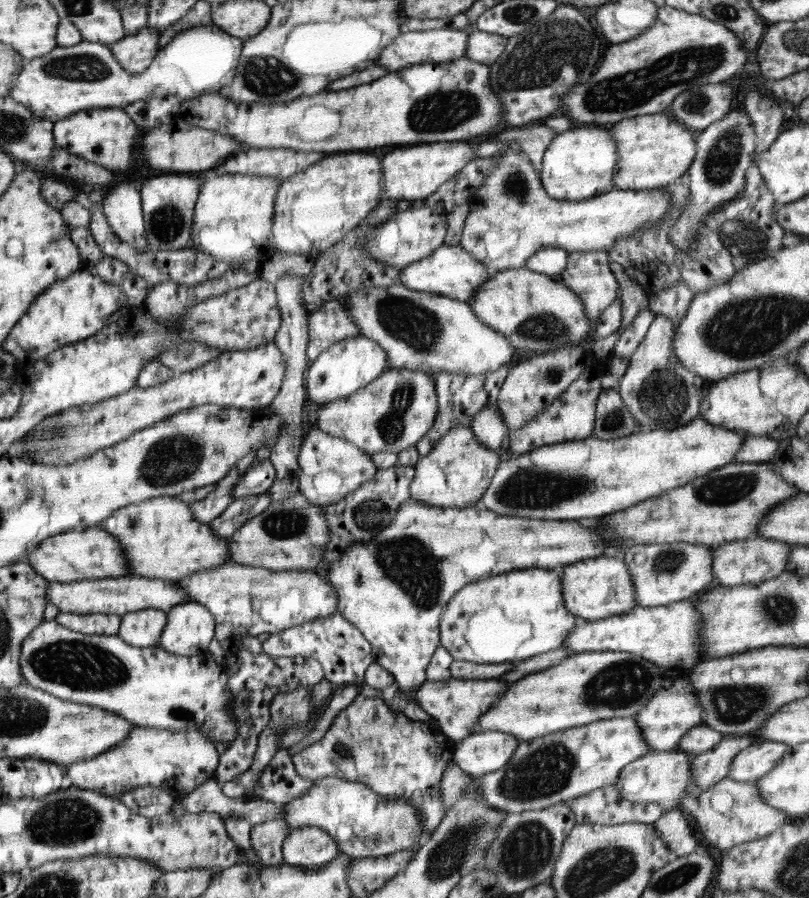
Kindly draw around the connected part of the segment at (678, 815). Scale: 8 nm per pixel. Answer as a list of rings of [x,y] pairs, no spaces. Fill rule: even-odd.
[[[678,809],[670,810],[654,826],[660,840],[668,846],[674,857],[690,855],[700,848],[696,838],[698,832],[694,831],[688,818]]]

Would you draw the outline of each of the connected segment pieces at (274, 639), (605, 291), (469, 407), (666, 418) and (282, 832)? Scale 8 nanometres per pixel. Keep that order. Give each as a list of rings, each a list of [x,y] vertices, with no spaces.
[[[338,612],[327,618],[304,622],[298,626],[272,633],[263,642],[263,652],[270,656],[303,656],[315,658],[322,665],[324,676],[338,686],[357,684],[365,680],[365,672],[375,662],[375,656],[366,637]]]
[[[590,250],[588,252],[572,252],[567,262],[567,270],[557,277],[568,288],[578,293],[578,298],[584,304],[584,316],[599,319],[619,298],[619,281],[611,269],[610,253],[606,250]]]
[[[508,365],[500,367],[498,371],[488,373],[488,375],[475,375],[474,377],[466,377],[456,373],[440,373],[434,376],[435,389],[437,392],[438,414],[434,421],[434,426],[428,433],[418,442],[417,451],[420,456],[426,456],[434,449],[434,445],[444,437],[448,431],[452,431],[455,426],[471,426],[472,419],[485,406],[494,408],[497,406],[497,398],[501,384],[507,378],[510,368]]]
[[[655,316],[642,343],[630,357],[630,366],[618,386],[625,407],[639,422],[639,430],[675,429],[700,412],[701,400],[713,381],[703,380],[682,366],[674,350],[674,325],[666,316]]]
[[[280,819],[252,826],[250,836],[258,864],[268,867],[283,862],[281,848],[291,829]]]

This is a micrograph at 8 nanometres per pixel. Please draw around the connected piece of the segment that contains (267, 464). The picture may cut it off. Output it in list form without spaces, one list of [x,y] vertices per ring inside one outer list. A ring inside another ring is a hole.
[[[256,459],[233,488],[233,500],[242,498],[248,493],[256,495],[266,493],[272,486],[276,473],[270,459],[262,459],[261,461]]]

